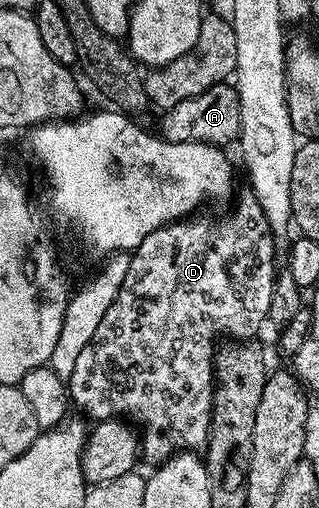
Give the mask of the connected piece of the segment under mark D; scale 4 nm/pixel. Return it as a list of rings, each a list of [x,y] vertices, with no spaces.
[[[243,190],[239,201],[235,204],[235,209],[228,216],[223,216],[220,220],[214,220],[211,216],[198,216],[176,220],[166,224],[163,228],[153,230],[130,253],[129,274],[125,274],[125,282],[121,282],[121,290],[113,306],[105,310],[105,318],[101,318],[93,338],[89,338],[85,350],[81,350],[81,355],[77,357],[77,362],[73,365],[73,374],[65,382],[70,403],[74,407],[76,404],[84,412],[82,415],[88,421],[126,418],[138,425],[141,429],[141,456],[144,461],[148,460],[151,466],[162,464],[176,452],[198,453],[206,449],[211,429],[213,394],[215,393],[215,349],[220,339],[218,336],[223,335],[223,338],[230,338],[235,342],[258,337],[259,327],[263,322],[265,324],[270,314],[270,295],[273,294],[277,273],[277,265],[275,266],[277,245],[269,222],[265,218],[265,212],[261,210],[261,202],[257,202],[257,198],[250,190]]]

